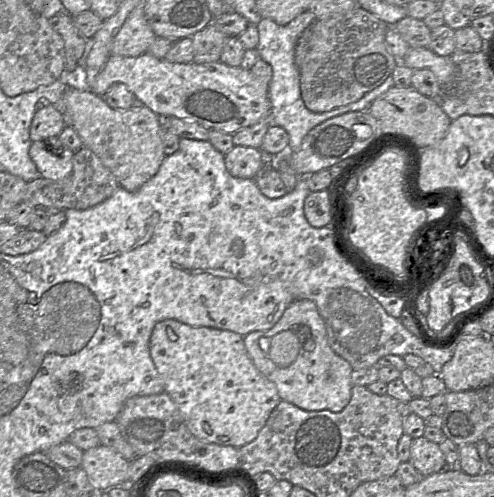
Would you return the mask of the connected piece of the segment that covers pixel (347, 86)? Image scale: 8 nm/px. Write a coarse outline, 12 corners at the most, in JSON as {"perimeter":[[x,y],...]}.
{"perimeter":[[362,7],[312,24],[300,66],[311,112],[356,102],[398,60]]}

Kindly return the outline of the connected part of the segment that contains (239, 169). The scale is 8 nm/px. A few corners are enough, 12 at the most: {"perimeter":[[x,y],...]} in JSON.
{"perimeter":[[234,145],[224,161],[239,178],[265,168],[259,148]]}

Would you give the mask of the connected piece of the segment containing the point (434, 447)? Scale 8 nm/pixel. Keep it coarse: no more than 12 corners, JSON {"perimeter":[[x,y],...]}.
{"perimeter":[[413,438],[409,461],[423,476],[447,467],[439,444]]}

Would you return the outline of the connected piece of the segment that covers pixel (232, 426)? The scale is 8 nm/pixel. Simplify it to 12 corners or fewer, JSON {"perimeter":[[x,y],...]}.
{"perimeter":[[176,319],[150,356],[190,432],[242,447],[282,400],[243,336]]}

